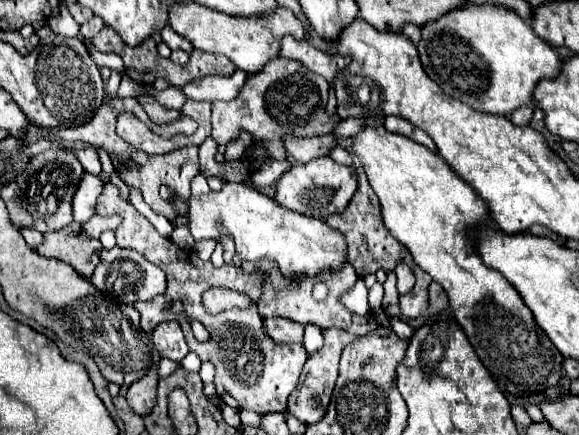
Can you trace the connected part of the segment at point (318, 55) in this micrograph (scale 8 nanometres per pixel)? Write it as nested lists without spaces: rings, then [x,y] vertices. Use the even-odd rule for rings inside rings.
[[[285,36],[281,40],[281,56],[297,60],[311,72],[321,74],[331,86],[329,94],[335,94],[335,90],[333,90],[335,76],[349,64],[349,56],[339,56],[337,52],[321,52],[321,50],[313,48],[307,40],[295,42],[293,36]]]

